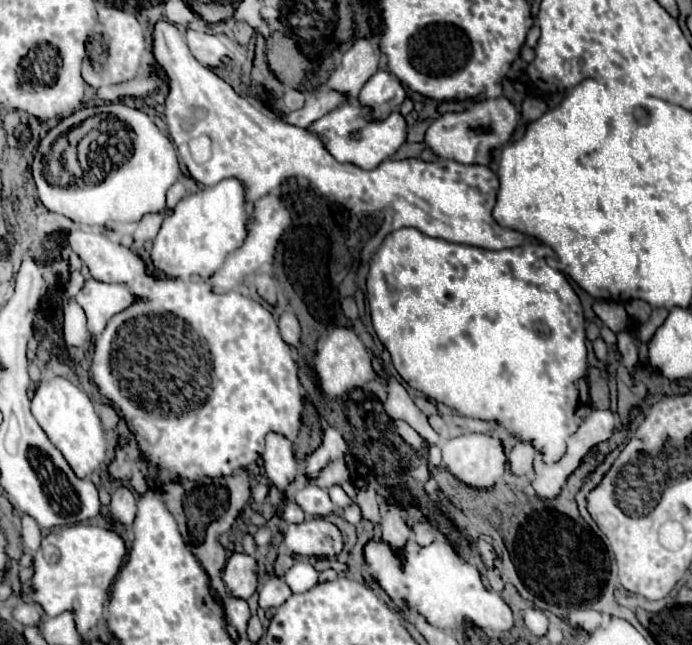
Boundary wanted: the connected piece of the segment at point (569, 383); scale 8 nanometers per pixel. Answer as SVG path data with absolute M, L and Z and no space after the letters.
M407 227L397 229L389 233L379 251L373 255L367 275L367 299L369 299L369 311L371 311L371 323L373 329L383 343L383 347L393 355L393 367L401 375L403 381L407 381L409 387L421 391L425 397L443 403L455 411L459 411L465 417L475 419L489 419L497 421L511 429L514 437L519 441L529 441L535 445L535 449L543 451L547 457L557 461L565 453L565 439L567 435L575 433L581 419L585 417L585 407L589 405L589 385L587 385L587 347L585 347L585 319L581 325L581 303L575 295L573 287L569 285L567 277L551 267L545 257L553 255L553 251L543 243L525 243L515 249L501 249L501 251L487 251L481 247L471 245L459 245L445 239L435 239L419 229Z

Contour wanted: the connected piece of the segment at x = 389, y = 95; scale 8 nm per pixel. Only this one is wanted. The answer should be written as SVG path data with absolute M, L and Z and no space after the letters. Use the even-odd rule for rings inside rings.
M383 65L361 89L359 101L361 105L369 105L377 119L385 119L391 111L397 111L405 99L403 83L397 75L389 73L387 65Z

